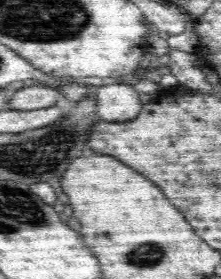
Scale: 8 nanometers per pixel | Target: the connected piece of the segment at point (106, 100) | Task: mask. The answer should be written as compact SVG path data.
M122 83L98 86L94 89L96 115L100 120L122 122L134 119L143 104L132 85Z

